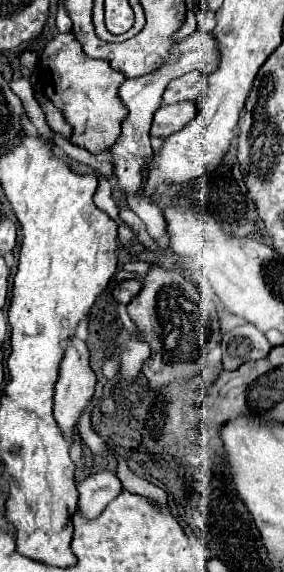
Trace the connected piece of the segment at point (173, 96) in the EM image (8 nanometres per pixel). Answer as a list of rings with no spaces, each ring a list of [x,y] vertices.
[[[197,70],[189,72],[177,80],[171,80],[163,94],[163,102],[175,104],[175,102],[183,102],[183,100],[195,100],[203,90],[203,82],[205,82],[205,76]]]

